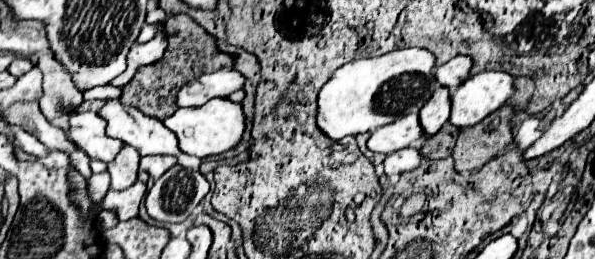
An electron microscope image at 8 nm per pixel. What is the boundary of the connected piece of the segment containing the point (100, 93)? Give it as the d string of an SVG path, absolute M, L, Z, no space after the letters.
M112 85L99 86L84 92L84 100L119 99L121 89Z

